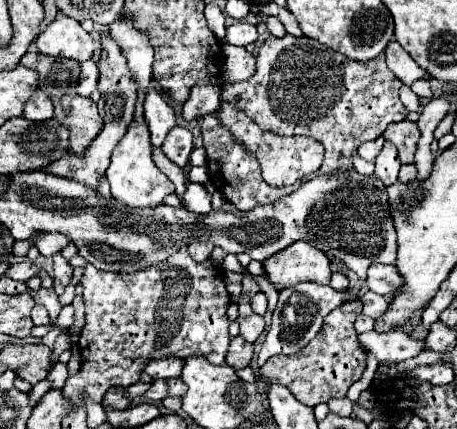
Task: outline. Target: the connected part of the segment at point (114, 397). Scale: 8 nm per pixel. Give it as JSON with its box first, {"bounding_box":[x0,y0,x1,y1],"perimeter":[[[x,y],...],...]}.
{"bounding_box":[102,388,130,410],"perimeter":[[[110,388],[110,392],[106,392],[106,396],[104,396],[102,402],[108,404],[108,406],[112,406],[112,408],[116,408],[116,410],[124,410],[130,404],[130,400],[122,394],[122,388]]]}

